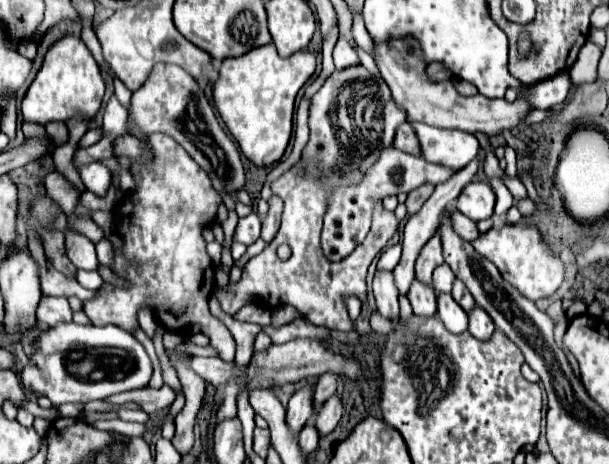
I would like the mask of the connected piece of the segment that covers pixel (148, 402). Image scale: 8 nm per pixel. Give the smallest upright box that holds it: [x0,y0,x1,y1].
[106,386,176,414]

